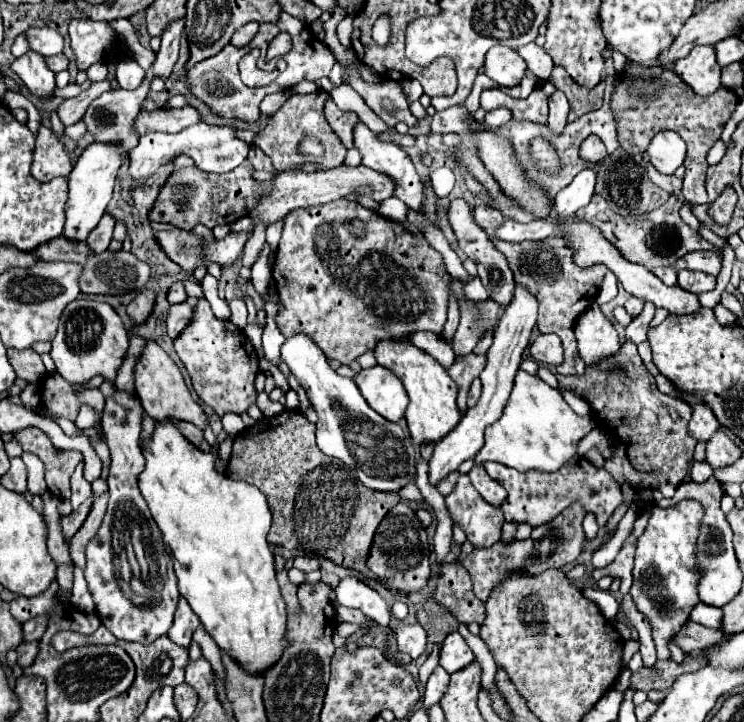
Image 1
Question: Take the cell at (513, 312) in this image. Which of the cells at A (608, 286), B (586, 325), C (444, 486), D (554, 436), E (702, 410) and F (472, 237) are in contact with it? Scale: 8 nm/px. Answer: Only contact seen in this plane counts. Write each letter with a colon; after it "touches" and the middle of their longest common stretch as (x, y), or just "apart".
A: apart
B: apart
C: touches (445, 475)
D: touches (499, 417)
E: apart
F: touches (512, 297)

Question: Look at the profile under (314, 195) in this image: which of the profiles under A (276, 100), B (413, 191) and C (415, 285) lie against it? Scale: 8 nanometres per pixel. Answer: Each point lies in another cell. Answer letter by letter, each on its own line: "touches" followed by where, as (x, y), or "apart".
A: apart
B: touches (382, 172)
C: touches (312, 206)

